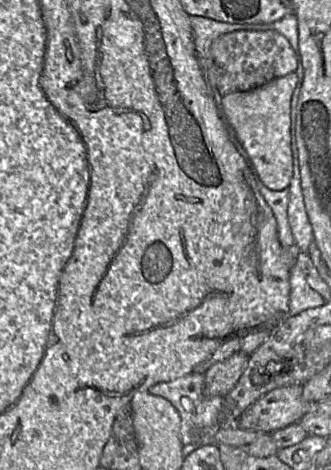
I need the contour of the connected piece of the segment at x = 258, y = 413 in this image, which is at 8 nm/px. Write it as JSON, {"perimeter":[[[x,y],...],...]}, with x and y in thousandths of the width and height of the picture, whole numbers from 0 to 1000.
{"perimeter":[[[915,819],[825,828],[761,857],[713,894],[734,915],[825,921],[906,896],[931,860],[912,845]]]}

